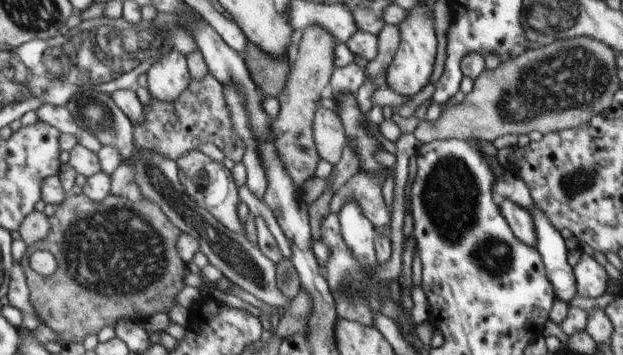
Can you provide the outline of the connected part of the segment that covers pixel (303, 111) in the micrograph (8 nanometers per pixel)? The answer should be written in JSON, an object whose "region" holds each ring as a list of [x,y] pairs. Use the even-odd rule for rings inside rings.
{"region":[[[313,24],[305,28],[299,42],[299,54],[286,81],[285,91],[278,97],[280,112],[272,120],[272,130],[276,137],[278,154],[298,191],[302,190],[302,185],[309,178],[315,176],[320,160],[313,137],[314,117],[319,107],[318,103],[326,96],[336,68],[334,49],[337,44],[336,39],[324,27]]]}

